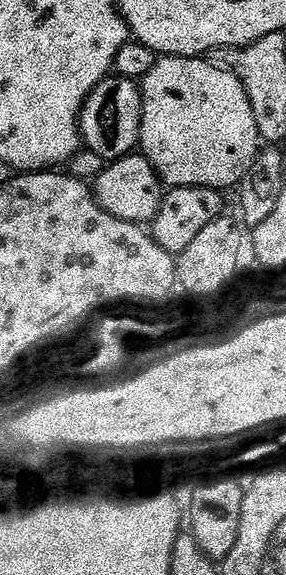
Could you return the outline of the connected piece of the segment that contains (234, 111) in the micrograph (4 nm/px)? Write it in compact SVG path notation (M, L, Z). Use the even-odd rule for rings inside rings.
M158 57L155 68L147 72L140 83L143 100L140 153L153 165L166 187L202 186L212 190L228 191L228 186L240 187L248 179L249 169L255 164L263 149L259 128L255 124L255 112L251 112L251 100L243 92L243 84L224 65L212 66L204 57Z

